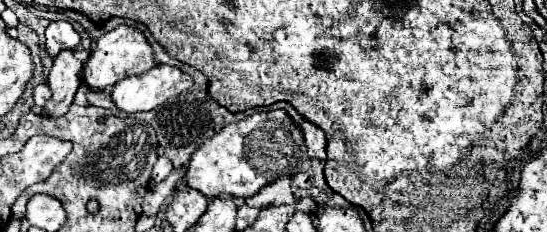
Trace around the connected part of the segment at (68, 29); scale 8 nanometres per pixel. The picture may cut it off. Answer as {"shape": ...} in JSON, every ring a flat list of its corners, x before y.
{"shape":[[53,21,45,31,45,47,55,57,61,49,75,49,81,43,81,35,69,21]]}

